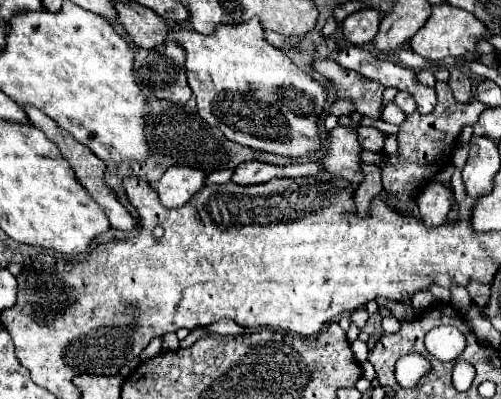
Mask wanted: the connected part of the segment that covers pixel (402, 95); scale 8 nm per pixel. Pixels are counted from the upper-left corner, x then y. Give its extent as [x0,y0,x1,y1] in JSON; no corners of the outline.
[395,91,417,115]

